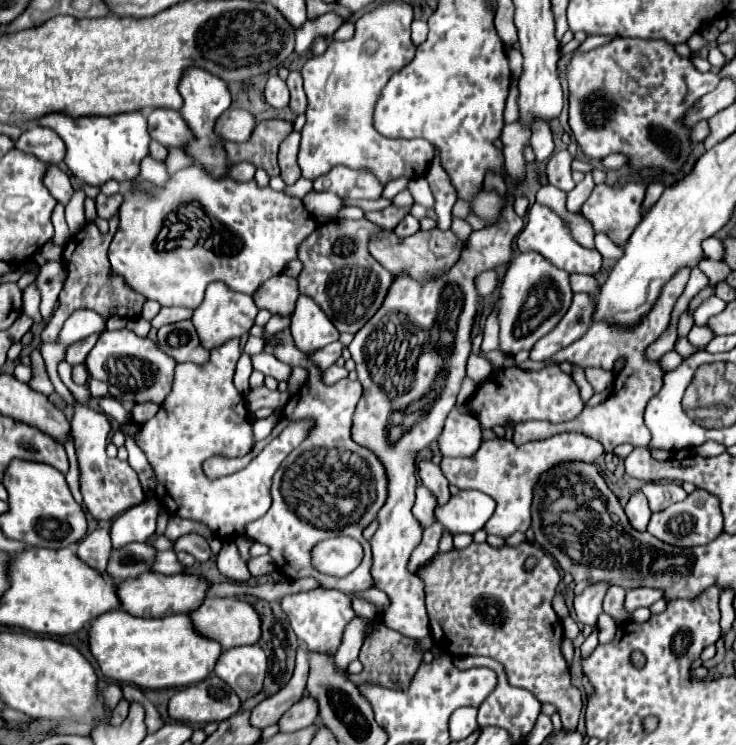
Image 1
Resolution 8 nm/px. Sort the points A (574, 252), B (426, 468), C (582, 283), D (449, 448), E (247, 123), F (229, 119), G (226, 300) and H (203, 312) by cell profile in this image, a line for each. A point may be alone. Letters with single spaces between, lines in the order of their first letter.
A
B
C
D
E F
G H

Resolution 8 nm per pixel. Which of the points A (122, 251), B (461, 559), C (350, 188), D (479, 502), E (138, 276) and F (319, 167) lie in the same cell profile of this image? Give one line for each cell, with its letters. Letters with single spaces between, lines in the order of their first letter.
A E
B
C
D
F

